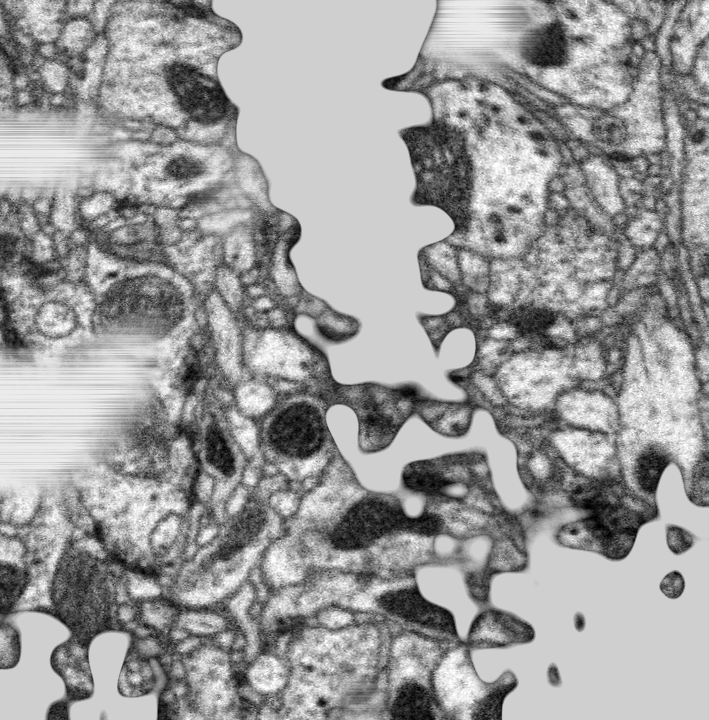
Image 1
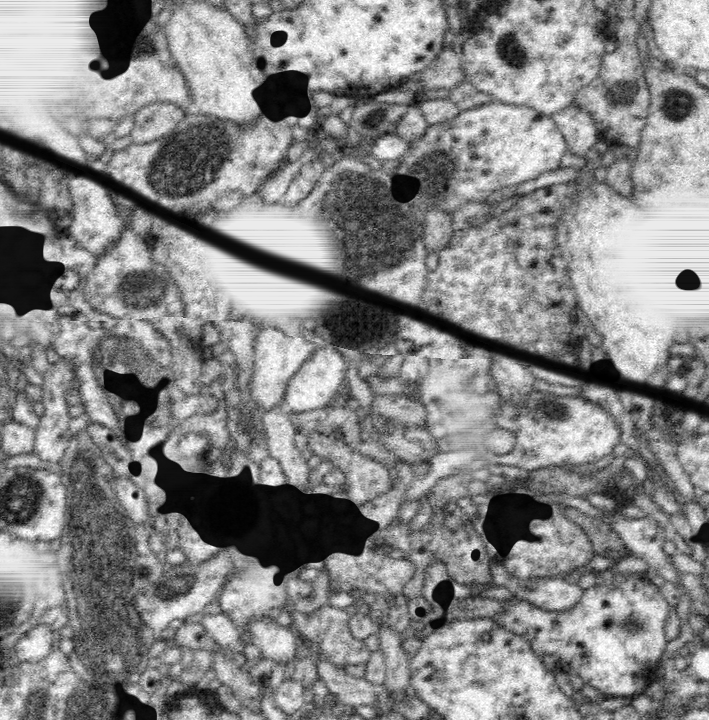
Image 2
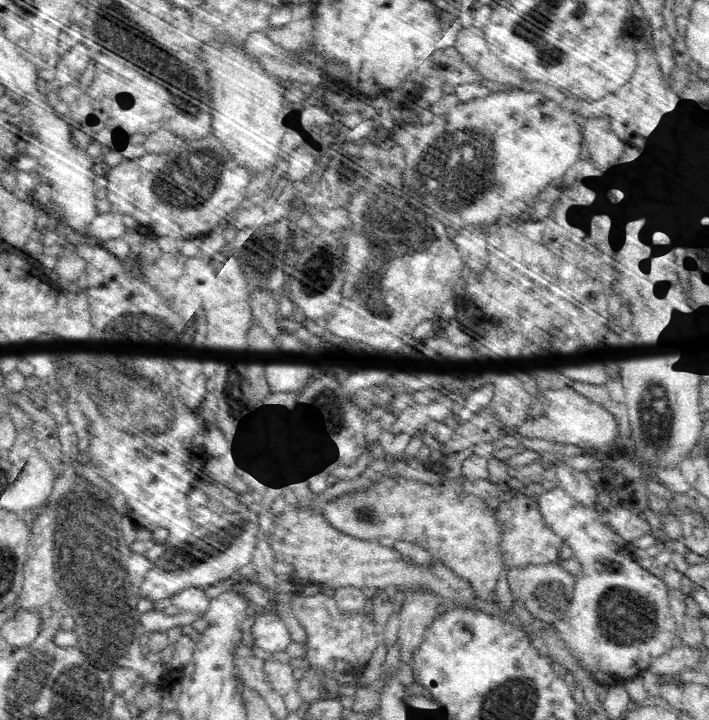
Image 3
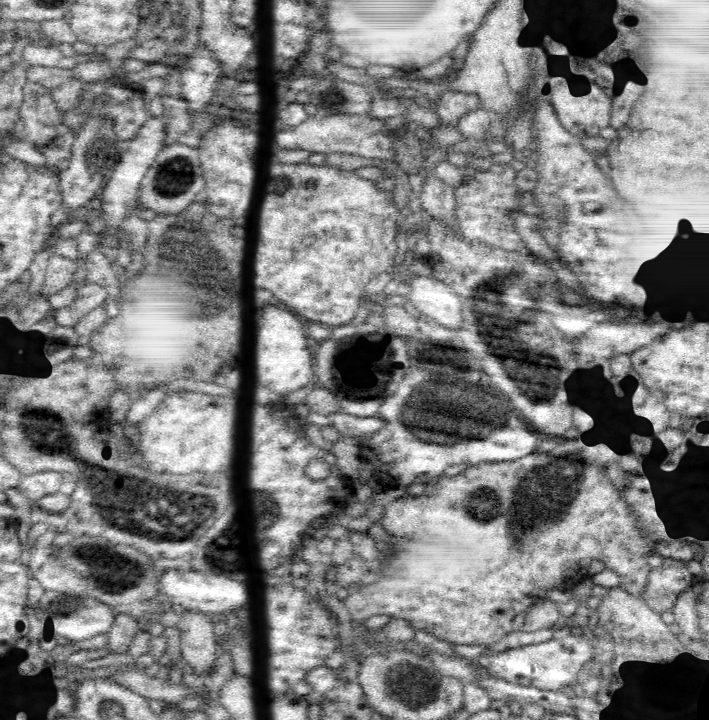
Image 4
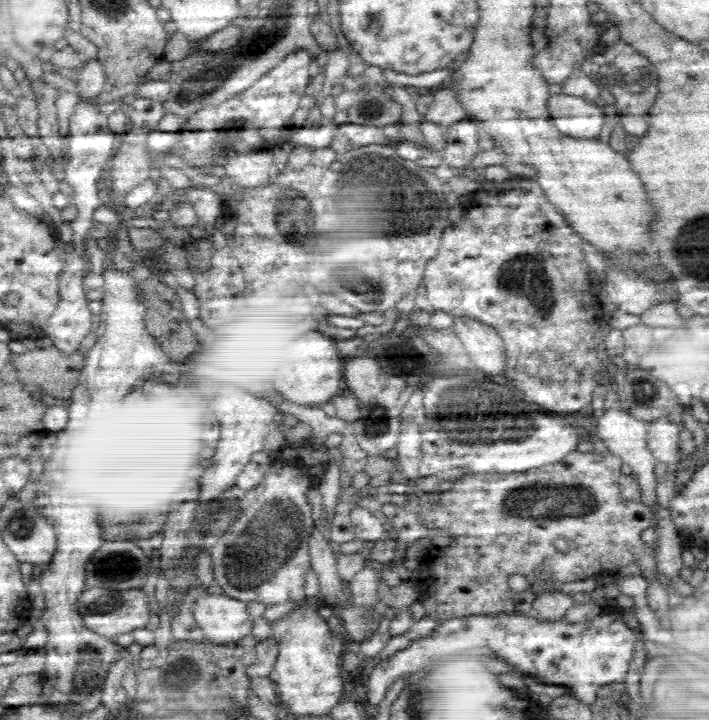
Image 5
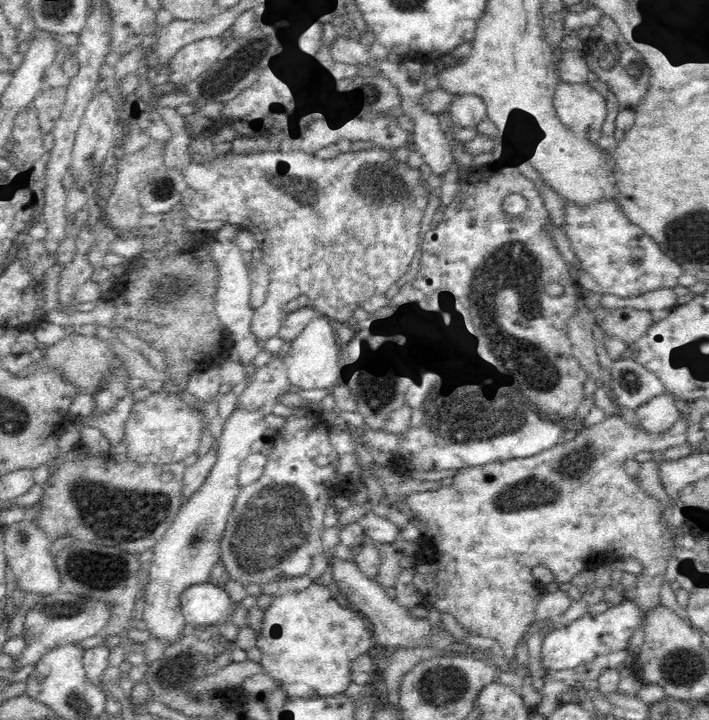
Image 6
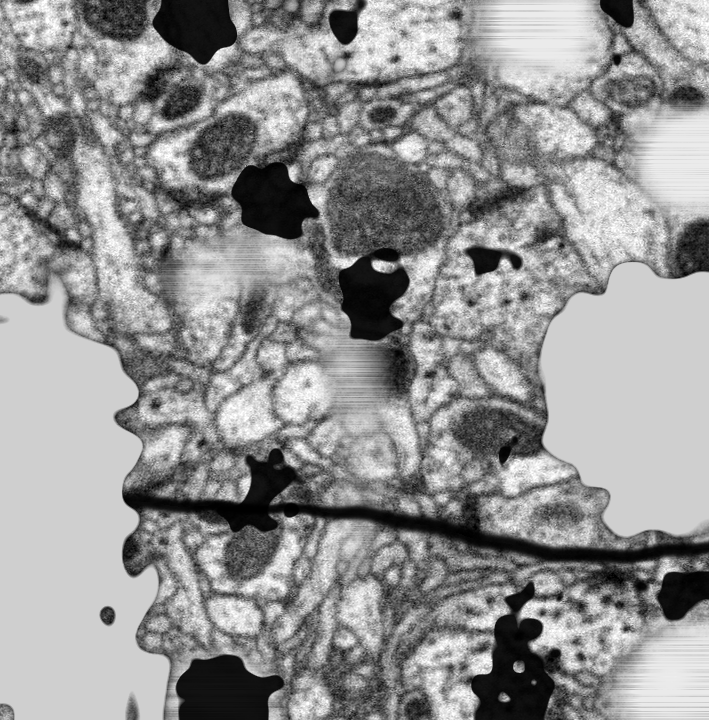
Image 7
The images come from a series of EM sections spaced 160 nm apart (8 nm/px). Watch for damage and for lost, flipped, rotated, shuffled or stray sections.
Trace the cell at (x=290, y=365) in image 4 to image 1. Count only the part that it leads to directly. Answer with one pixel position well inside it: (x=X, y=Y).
(x=253, y=398)

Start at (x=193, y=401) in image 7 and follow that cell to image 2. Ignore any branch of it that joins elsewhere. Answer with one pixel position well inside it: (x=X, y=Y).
(x=125, y=284)

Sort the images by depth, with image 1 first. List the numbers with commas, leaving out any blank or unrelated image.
1, 3, 2, 7, 5, 6, 4

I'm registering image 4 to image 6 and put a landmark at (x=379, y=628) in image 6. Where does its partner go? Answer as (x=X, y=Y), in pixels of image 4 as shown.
(x=345, y=633)

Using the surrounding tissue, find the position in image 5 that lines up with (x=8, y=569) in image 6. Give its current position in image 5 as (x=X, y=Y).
(x=19, y=567)

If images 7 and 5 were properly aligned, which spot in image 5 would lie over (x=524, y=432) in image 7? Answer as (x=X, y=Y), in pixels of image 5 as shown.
(x=524, y=418)

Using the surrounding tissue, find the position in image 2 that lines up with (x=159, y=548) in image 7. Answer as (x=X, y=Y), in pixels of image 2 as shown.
(x=175, y=561)

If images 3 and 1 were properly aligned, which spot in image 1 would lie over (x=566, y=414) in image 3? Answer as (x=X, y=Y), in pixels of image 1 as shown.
(x=560, y=441)

